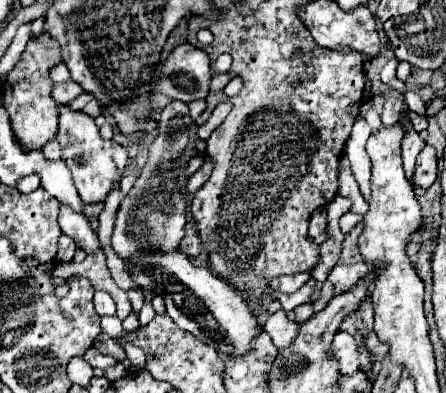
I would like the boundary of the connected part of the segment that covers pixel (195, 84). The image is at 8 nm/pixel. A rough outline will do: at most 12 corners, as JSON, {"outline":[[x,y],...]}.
{"outline":[[178,45],[156,91],[190,103],[210,91],[210,57]]}

